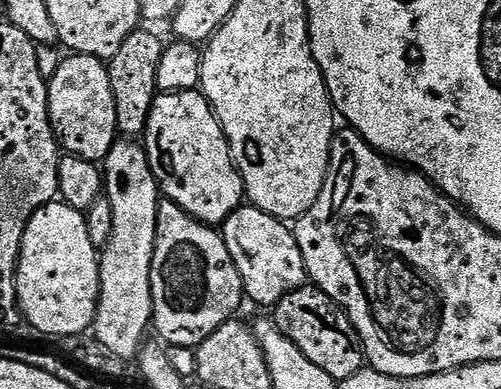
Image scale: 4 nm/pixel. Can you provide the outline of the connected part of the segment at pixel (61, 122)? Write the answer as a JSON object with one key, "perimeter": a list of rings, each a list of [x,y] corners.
{"perimeter":[[[64,55],[57,66],[57,74],[53,74],[47,85],[47,105],[51,129],[64,153],[96,162],[107,159],[120,130],[111,74],[104,61],[95,56]]]}

